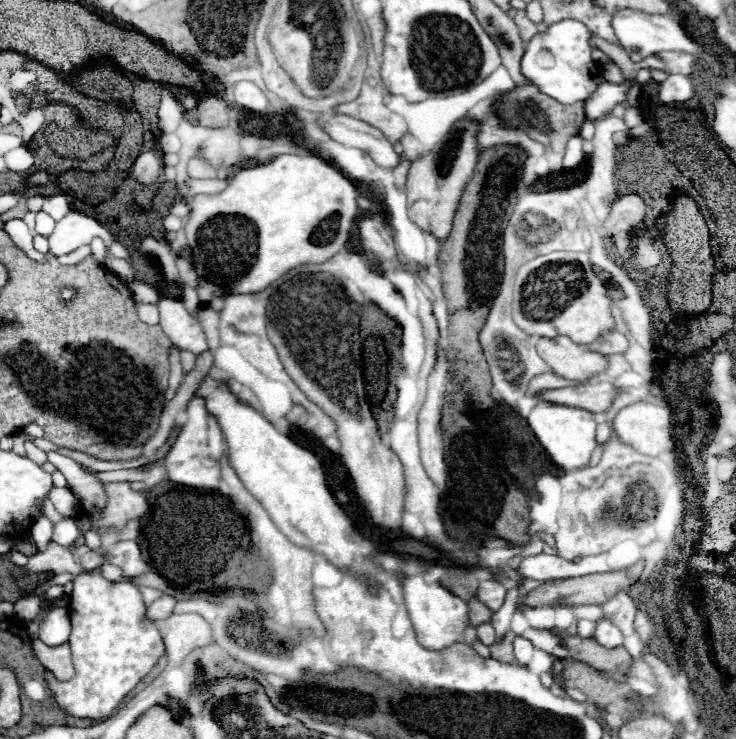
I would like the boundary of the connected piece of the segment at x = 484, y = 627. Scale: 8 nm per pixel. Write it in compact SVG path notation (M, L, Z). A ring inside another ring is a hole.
M480 624L480 626L476 628L476 634L478 634L478 640L480 640L482 644L486 644L486 646L490 646L490 644L494 642L494 638L496 638L492 624Z

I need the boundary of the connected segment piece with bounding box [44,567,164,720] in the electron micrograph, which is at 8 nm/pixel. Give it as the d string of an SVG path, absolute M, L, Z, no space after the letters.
M101 567L77 576L73 584L70 596L72 634L68 642L72 648L76 674L68 682L59 682L46 670L44 679L50 684L50 690L62 710L78 718L104 720L152 670L152 666L164 654L164 642L156 622L146 618L146 604L142 602L140 590L134 584L112 584L110 580L102 578Z

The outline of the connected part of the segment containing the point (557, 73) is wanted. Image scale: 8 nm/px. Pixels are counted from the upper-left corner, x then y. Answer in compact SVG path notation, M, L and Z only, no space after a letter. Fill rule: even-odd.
M560 20L548 26L544 32L532 36L526 44L520 70L528 82L532 82L540 92L558 100L560 104L574 104L588 100L598 84L602 82L600 70L592 60L590 52L592 32L578 20Z

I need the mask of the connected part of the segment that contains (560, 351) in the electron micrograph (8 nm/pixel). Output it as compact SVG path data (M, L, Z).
M554 336L552 340L548 340L548 338L538 338L536 350L540 352L540 358L542 358L558 376L562 376L562 378L566 378L566 380L572 380L572 382L582 382L582 380L586 380L586 378L592 378L592 376L604 372L606 366L608 366L606 356L596 354L596 352L588 352L582 344L572 342L568 336Z

